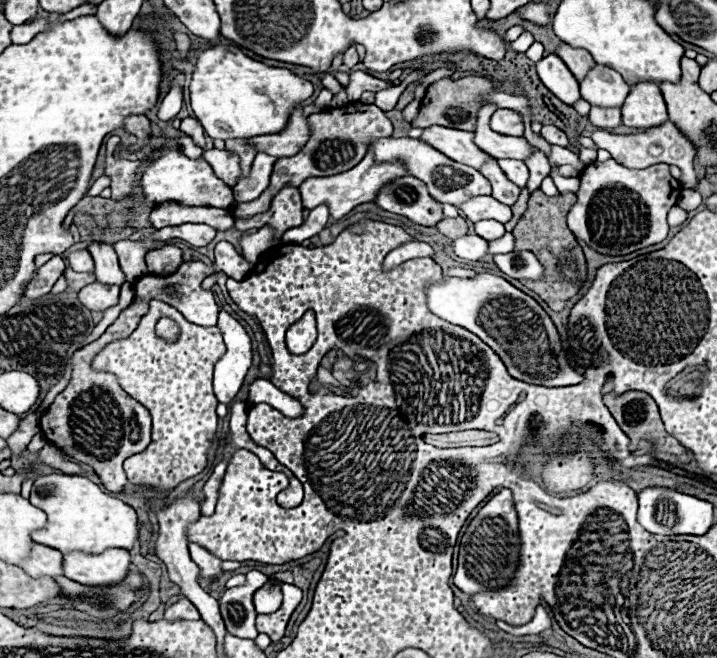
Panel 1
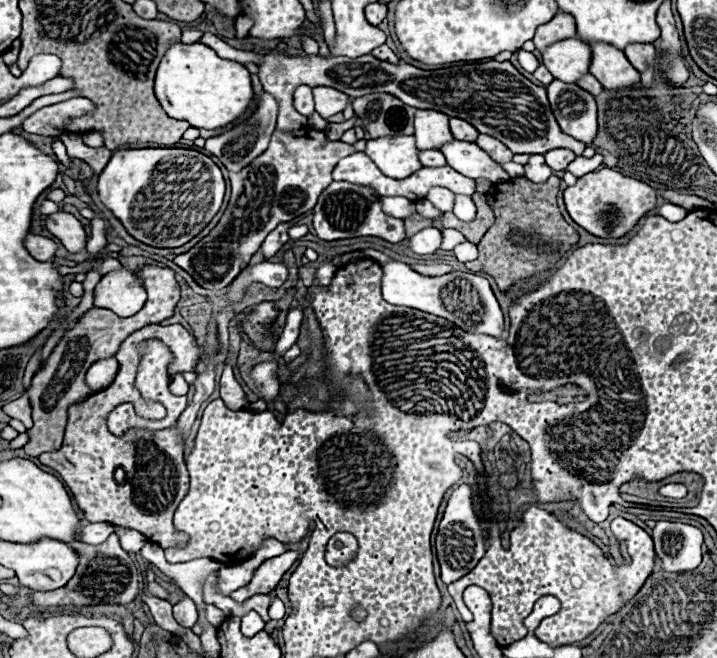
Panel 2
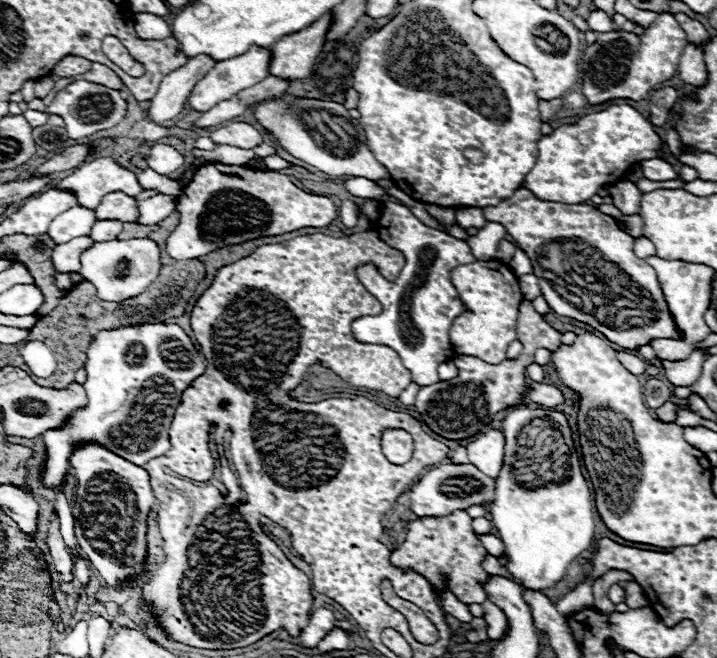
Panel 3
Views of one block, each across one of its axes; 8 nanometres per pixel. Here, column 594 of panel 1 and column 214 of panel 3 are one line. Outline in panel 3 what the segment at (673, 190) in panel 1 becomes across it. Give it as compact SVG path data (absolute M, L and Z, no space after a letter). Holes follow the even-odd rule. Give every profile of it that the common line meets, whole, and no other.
M206 164L200 166L190 184L176 198L180 222L166 240L166 254L176 260L192 260L230 244L242 244L262 236L278 236L306 226L328 226L336 216L336 206L326 196L300 190L286 174L272 170L256 170L248 166ZM240 168L240 170L238 170ZM236 170L236 172L232 172ZM244 170L244 176L238 172Z

